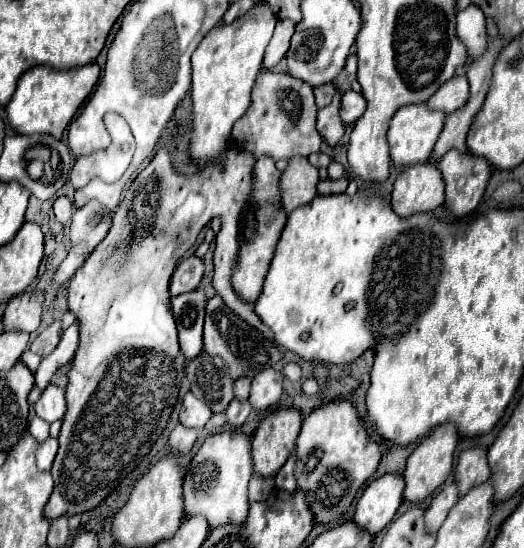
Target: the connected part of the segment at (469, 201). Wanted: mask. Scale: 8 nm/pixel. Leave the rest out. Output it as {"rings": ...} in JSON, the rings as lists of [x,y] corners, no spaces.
{"rings":[[[452,149],[438,161],[438,169],[446,181],[444,207],[454,217],[470,215],[478,207],[490,179],[492,169],[488,161],[472,153]]]}

